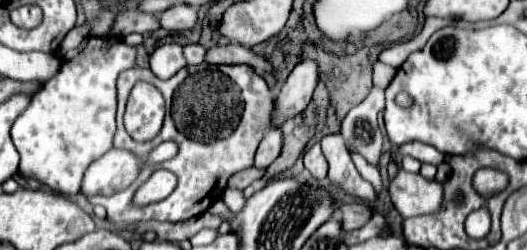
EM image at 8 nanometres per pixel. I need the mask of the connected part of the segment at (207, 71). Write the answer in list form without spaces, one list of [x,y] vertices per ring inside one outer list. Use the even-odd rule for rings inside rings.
[[[201,63],[193,69],[181,69],[177,75],[173,75],[167,81],[157,79],[149,69],[131,69],[117,79],[117,129],[114,137],[116,148],[128,149],[135,155],[147,155],[149,149],[157,147],[163,141],[173,141],[179,145],[179,153],[161,163],[161,165],[145,165],[137,177],[135,183],[131,183],[127,189],[115,193],[115,195],[93,195],[87,197],[91,205],[103,205],[107,209],[107,221],[115,225],[117,231],[133,231],[143,221],[185,221],[191,217],[201,215],[211,207],[211,203],[223,195],[229,177],[235,173],[253,167],[253,157],[257,151],[257,145],[263,137],[263,133],[271,127],[273,121],[273,97],[263,81],[249,65],[209,65]],[[137,81],[147,81],[155,85],[167,103],[167,115],[163,129],[153,141],[135,143],[130,135],[127,135],[124,127],[124,112],[129,98],[129,91]],[[167,169],[177,175],[177,187],[175,191],[165,199],[149,205],[135,205],[133,195],[139,189],[141,183],[145,183],[153,171]]]

